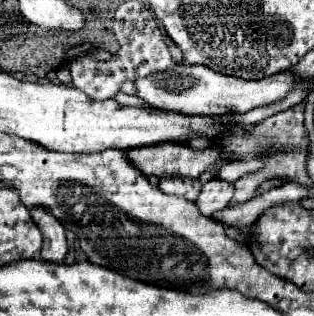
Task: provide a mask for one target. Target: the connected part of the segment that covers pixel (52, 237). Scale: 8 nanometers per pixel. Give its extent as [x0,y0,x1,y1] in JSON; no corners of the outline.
[32,207,68,263]

